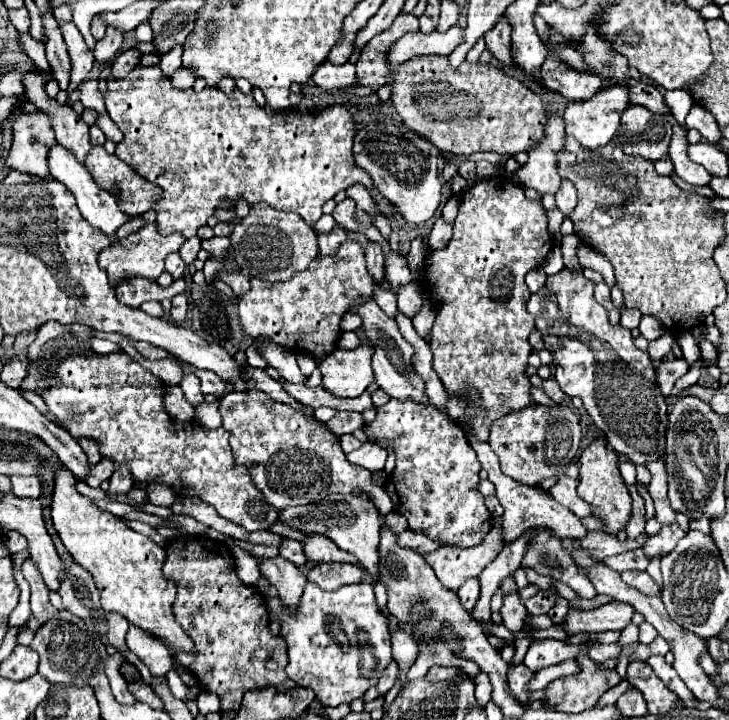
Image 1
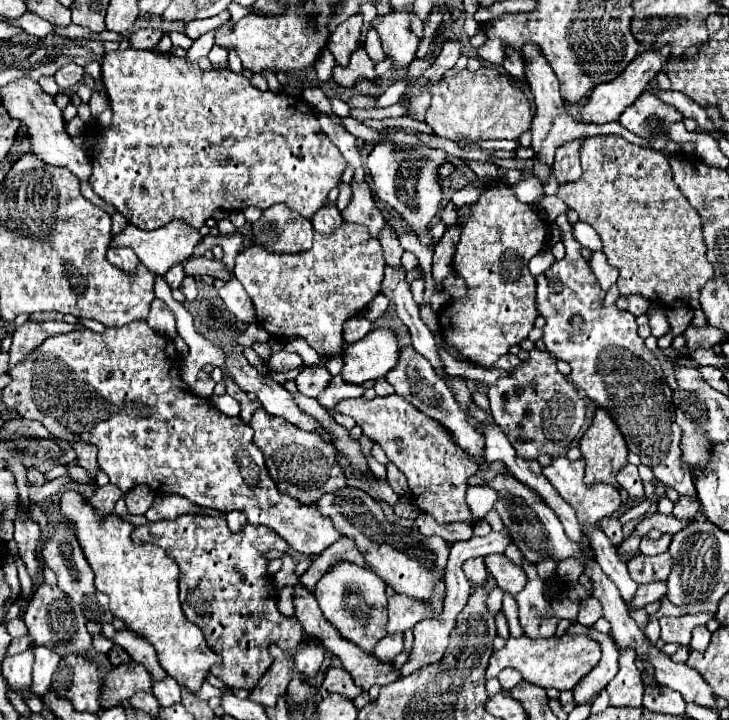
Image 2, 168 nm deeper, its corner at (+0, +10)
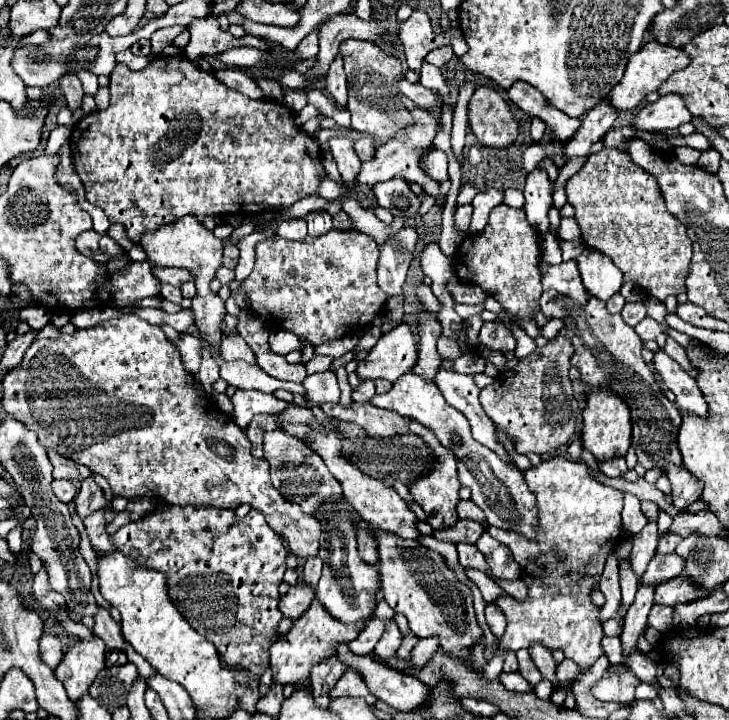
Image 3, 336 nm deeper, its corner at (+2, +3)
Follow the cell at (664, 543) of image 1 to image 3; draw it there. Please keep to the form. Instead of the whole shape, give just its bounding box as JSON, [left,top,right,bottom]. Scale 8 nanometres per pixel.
[665,465,703,509]

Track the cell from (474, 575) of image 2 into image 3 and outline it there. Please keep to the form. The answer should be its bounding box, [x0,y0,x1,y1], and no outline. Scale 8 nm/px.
[457,541,487,571]

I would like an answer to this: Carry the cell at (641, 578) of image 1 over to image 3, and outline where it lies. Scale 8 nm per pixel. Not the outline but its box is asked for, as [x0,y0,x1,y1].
[641,553,685,585]

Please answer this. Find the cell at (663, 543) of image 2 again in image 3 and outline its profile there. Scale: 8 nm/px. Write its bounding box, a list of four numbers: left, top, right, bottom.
[657,533,681,553]

